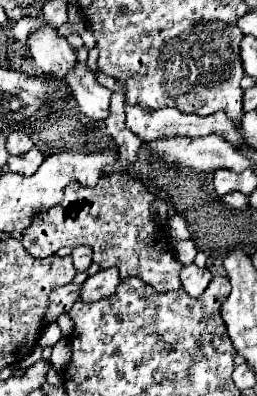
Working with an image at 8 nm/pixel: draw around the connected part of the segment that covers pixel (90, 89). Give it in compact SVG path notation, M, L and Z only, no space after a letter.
M77 62L75 68L65 76L65 82L71 86L79 110L93 120L105 120L109 116L109 98L111 90L101 86L91 72L91 68L83 62Z

